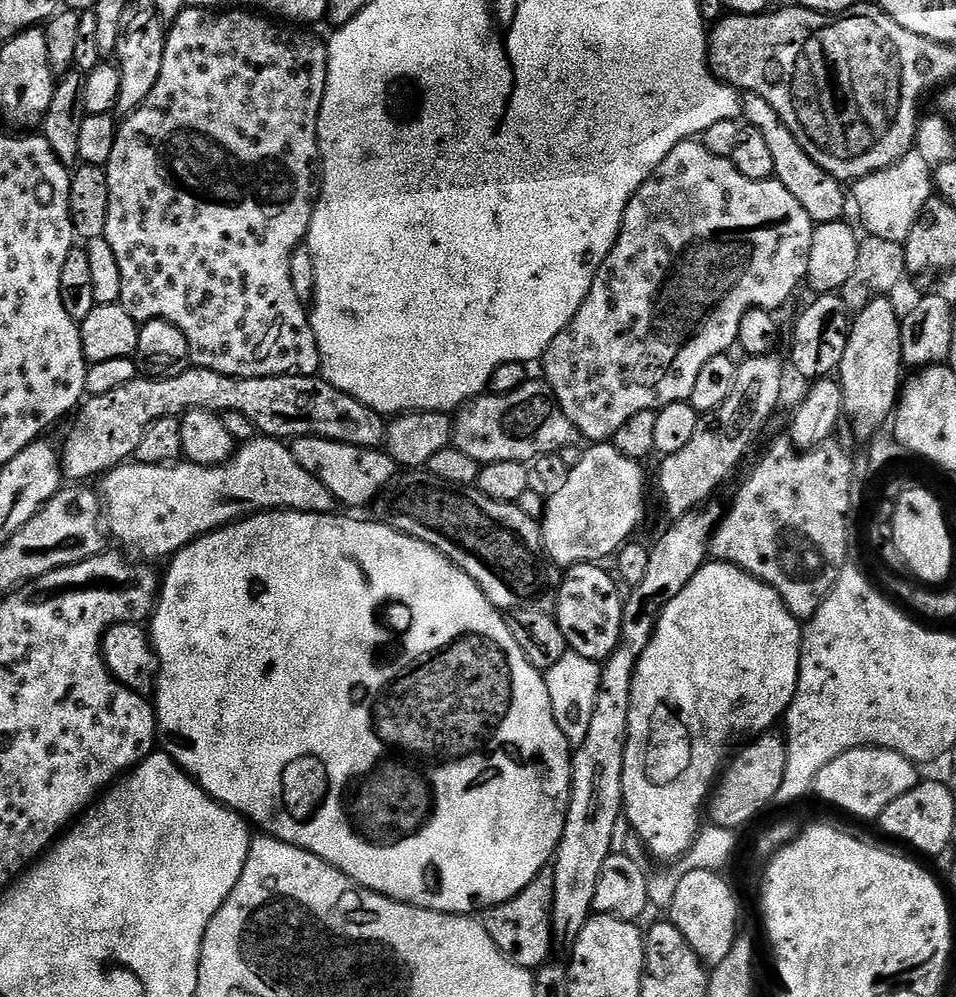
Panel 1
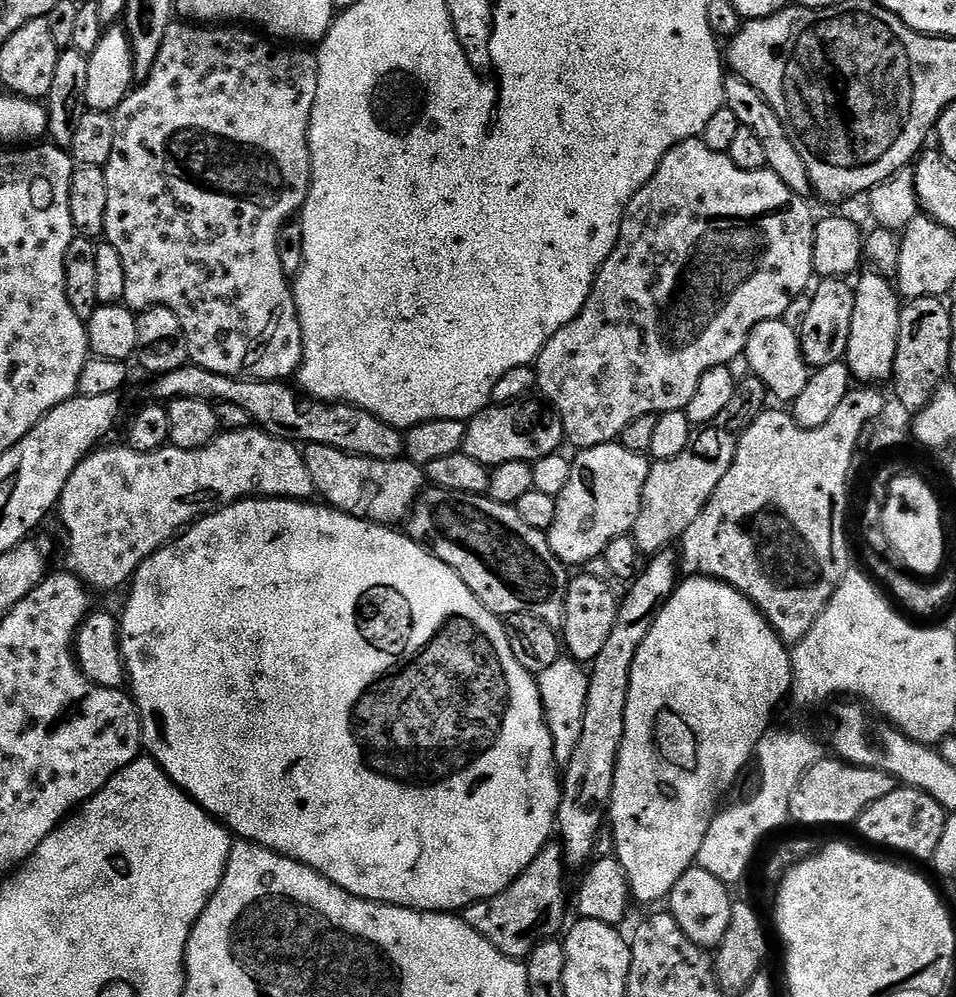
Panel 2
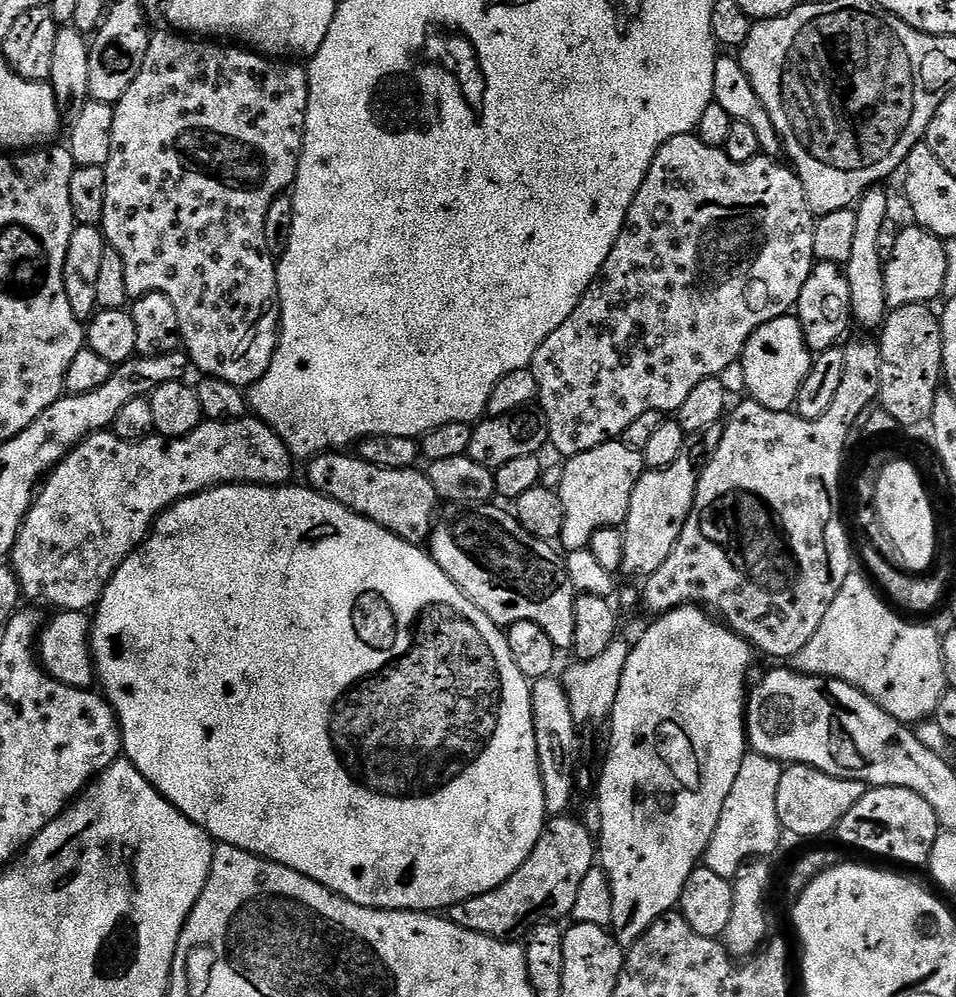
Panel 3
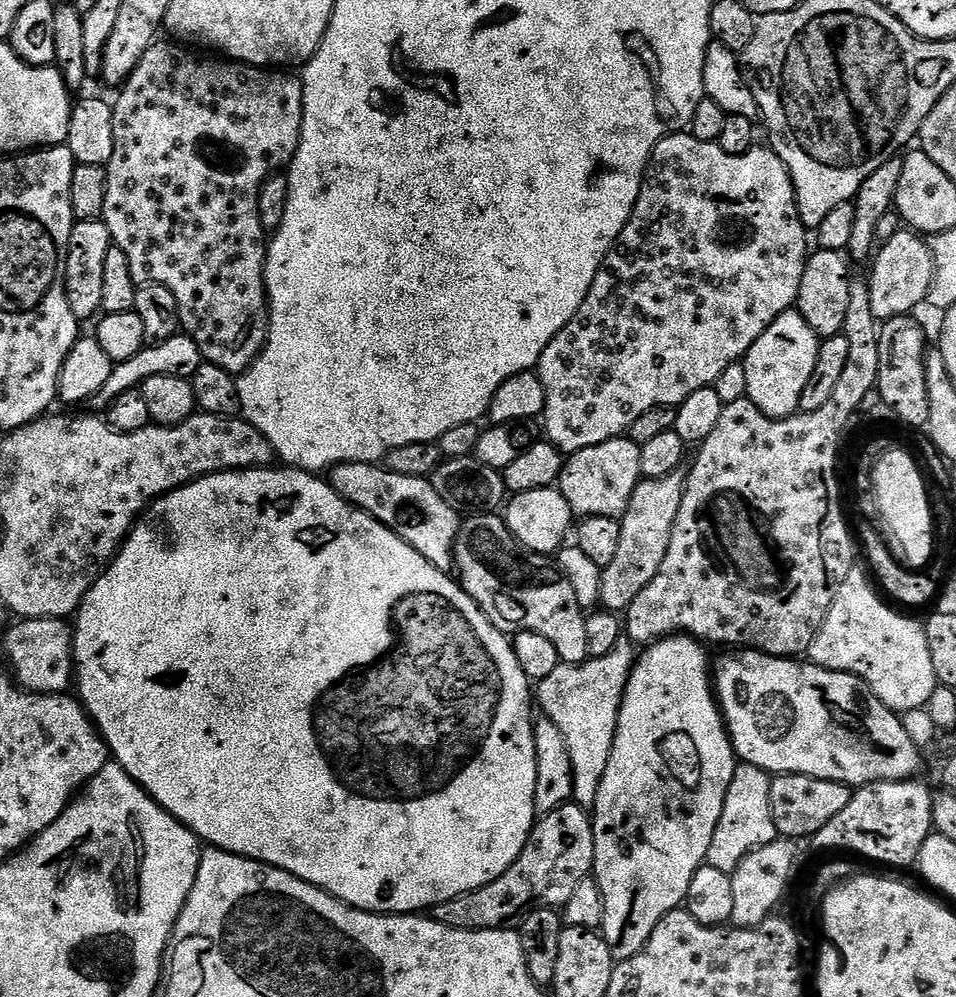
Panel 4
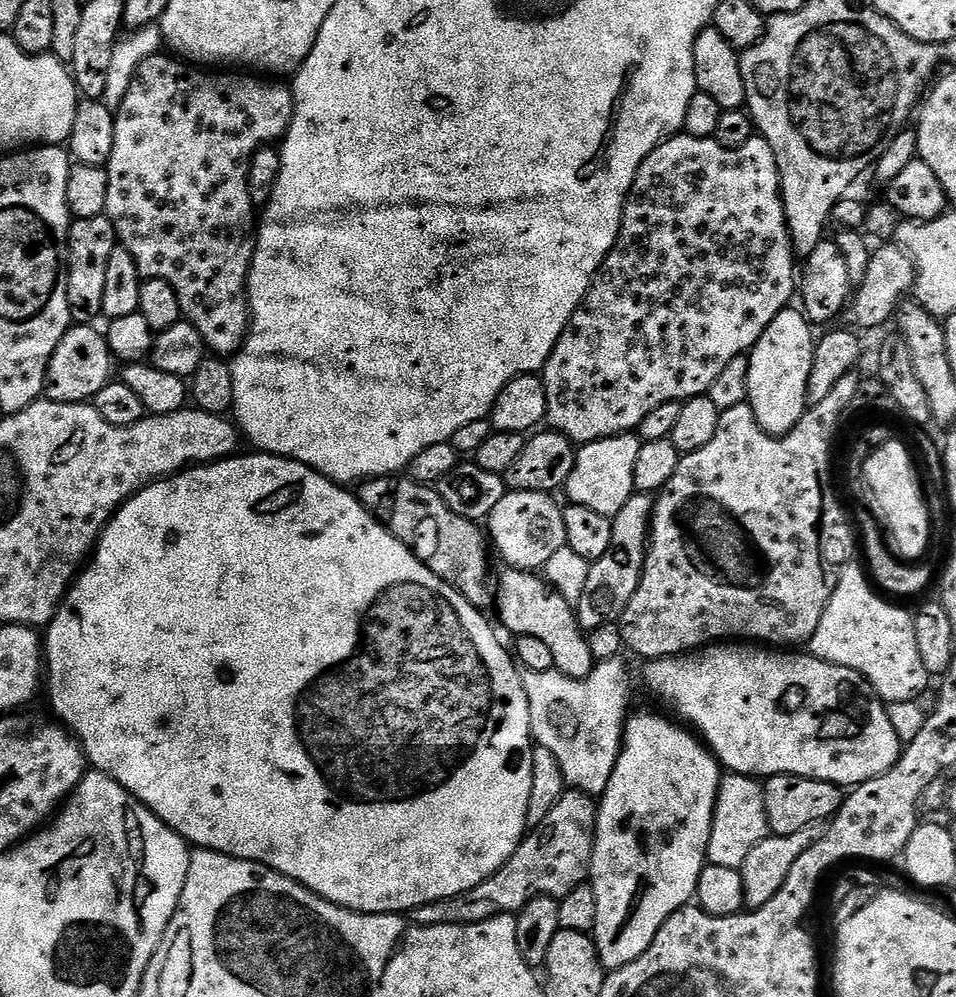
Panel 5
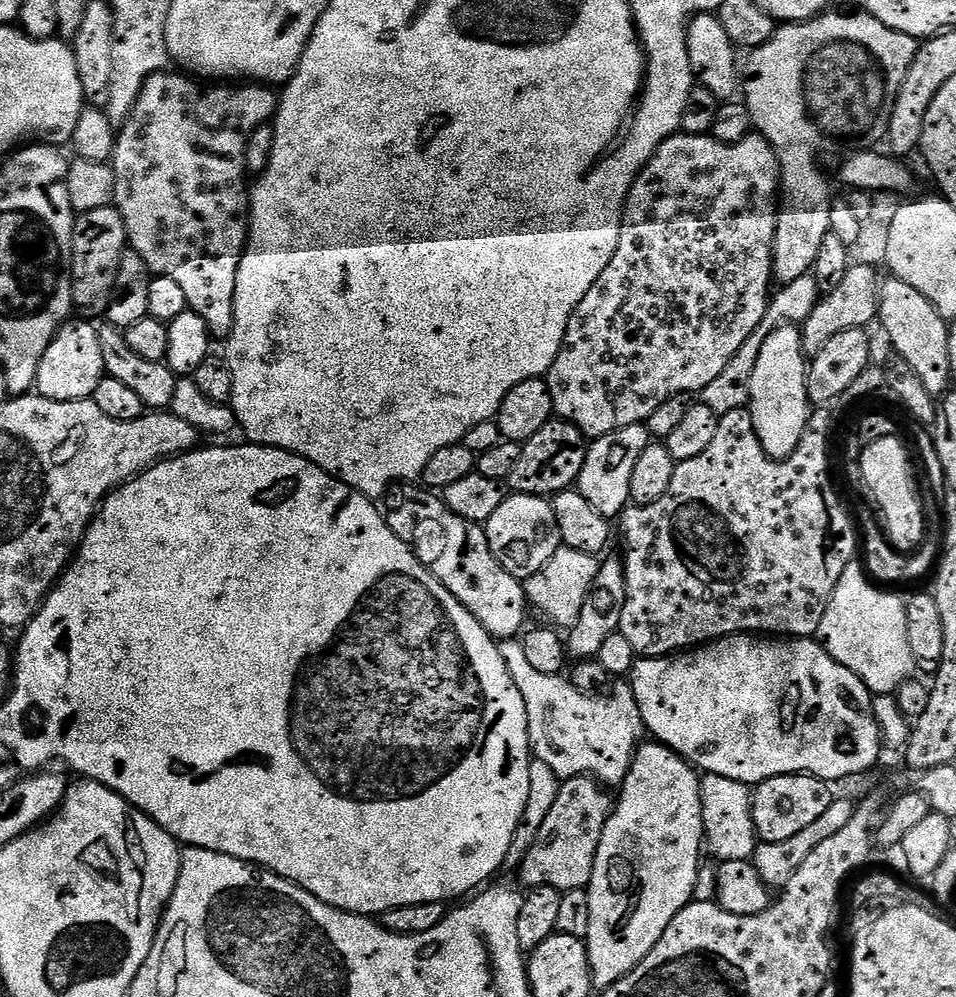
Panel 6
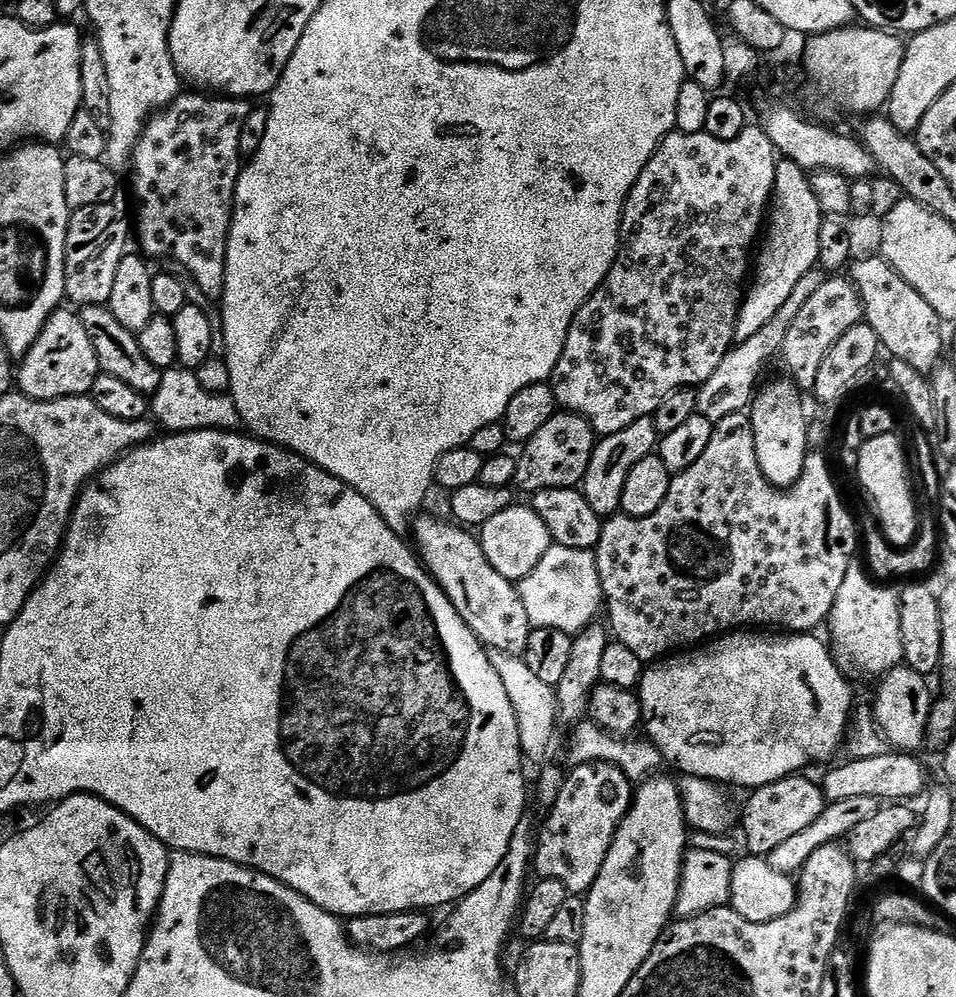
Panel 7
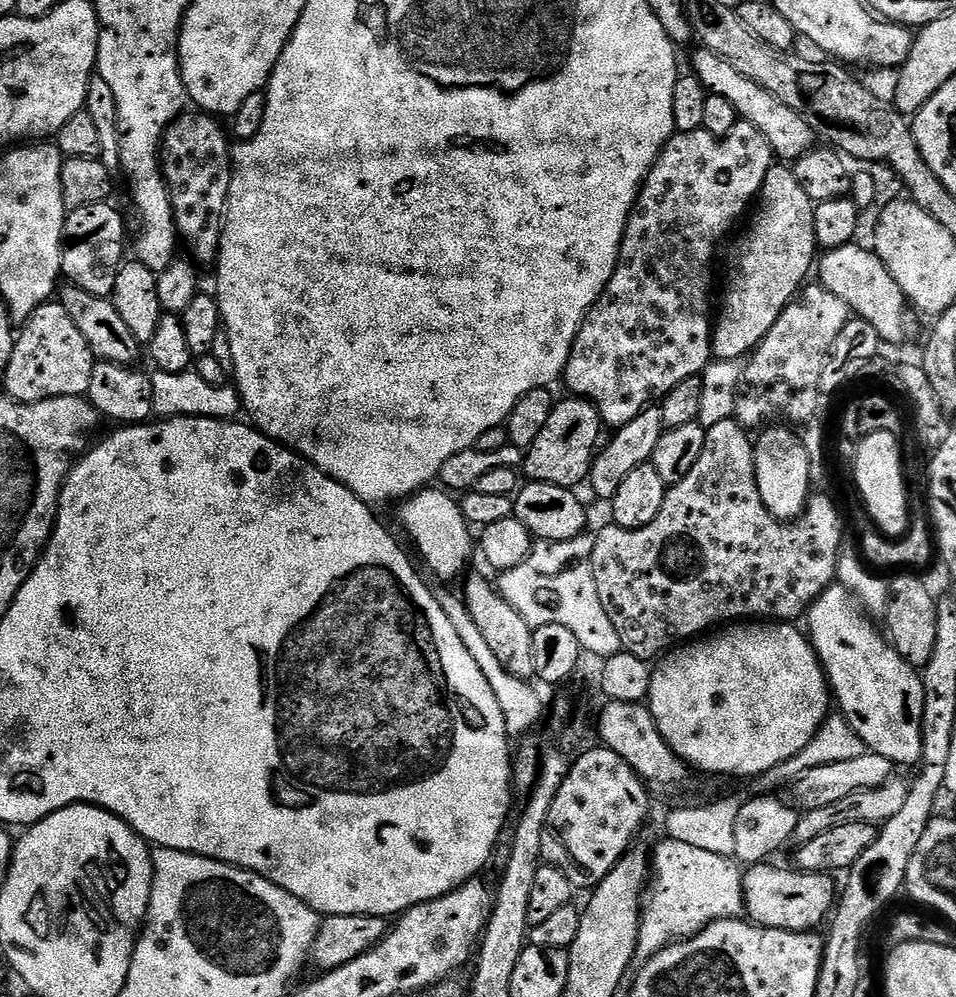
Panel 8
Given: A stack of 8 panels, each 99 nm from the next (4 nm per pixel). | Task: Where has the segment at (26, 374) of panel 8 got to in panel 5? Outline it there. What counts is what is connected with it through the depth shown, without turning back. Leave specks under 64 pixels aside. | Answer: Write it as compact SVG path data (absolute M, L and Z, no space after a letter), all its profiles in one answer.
M78 324L58 342L54 358L50 358L48 377L44 383L44 396L59 404L83 404L95 401L98 390L113 379L112 364L114 357L108 345L107 335L99 332L99 327L90 324Z

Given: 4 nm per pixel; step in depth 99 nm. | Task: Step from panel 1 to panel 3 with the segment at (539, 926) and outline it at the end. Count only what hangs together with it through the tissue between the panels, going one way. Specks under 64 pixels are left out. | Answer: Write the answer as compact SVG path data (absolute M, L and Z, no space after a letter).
M572 814L551 817L544 825L544 833L538 838L530 858L502 886L490 890L486 894L478 894L466 902L458 902L447 909L447 919L466 930L474 930L478 934L486 934L495 940L515 941L532 931L537 924L545 922L564 922L571 917L574 902L578 899L578 890L582 886L582 878L593 868L598 860L598 844L586 830L583 819L572 817Z

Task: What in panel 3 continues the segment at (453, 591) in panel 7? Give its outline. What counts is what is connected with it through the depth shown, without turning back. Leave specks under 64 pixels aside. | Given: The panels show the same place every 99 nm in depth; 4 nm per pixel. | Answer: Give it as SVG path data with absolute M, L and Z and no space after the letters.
M329 450L313 456L307 461L308 480L307 487L316 492L321 492L334 502L346 506L350 511L356 512L359 516L365 516L368 520L373 520L378 526L390 530L396 536L408 540L411 544L420 546L432 535L432 525L438 516L438 497L434 486L430 486L427 475L416 468L403 468L402 470L386 470L382 466L374 466L370 462L361 460L359 455L352 454L344 450Z

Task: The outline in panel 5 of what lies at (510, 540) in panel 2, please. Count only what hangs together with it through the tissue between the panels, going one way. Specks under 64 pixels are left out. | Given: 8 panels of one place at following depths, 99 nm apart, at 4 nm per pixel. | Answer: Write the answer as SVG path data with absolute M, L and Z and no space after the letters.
M501 567L501 572L494 584L494 608L500 611L500 620L512 631L513 637L529 636L530 638L542 638L546 646L554 654L555 669L572 679L586 678L593 667L598 663L590 654L585 633L576 619L576 608L562 594L556 592L555 588L544 579L543 575L536 572L520 572L516 568Z

